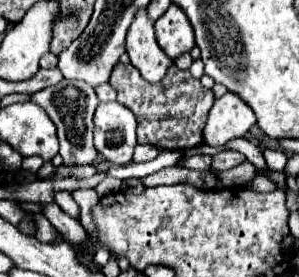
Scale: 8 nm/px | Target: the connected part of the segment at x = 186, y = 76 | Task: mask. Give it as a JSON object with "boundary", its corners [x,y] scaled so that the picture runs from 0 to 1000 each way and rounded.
{"boundary":[[[391,231],[371,260],[365,303],[391,325],[391,361],[458,419],[465,520],[505,520],[538,542],[619,542],[679,513],[679,455],[712,383],[712,332],[679,318],[632,253],[599,253],[585,231],[545,296],[478,296],[465,253],[438,231]]]}

